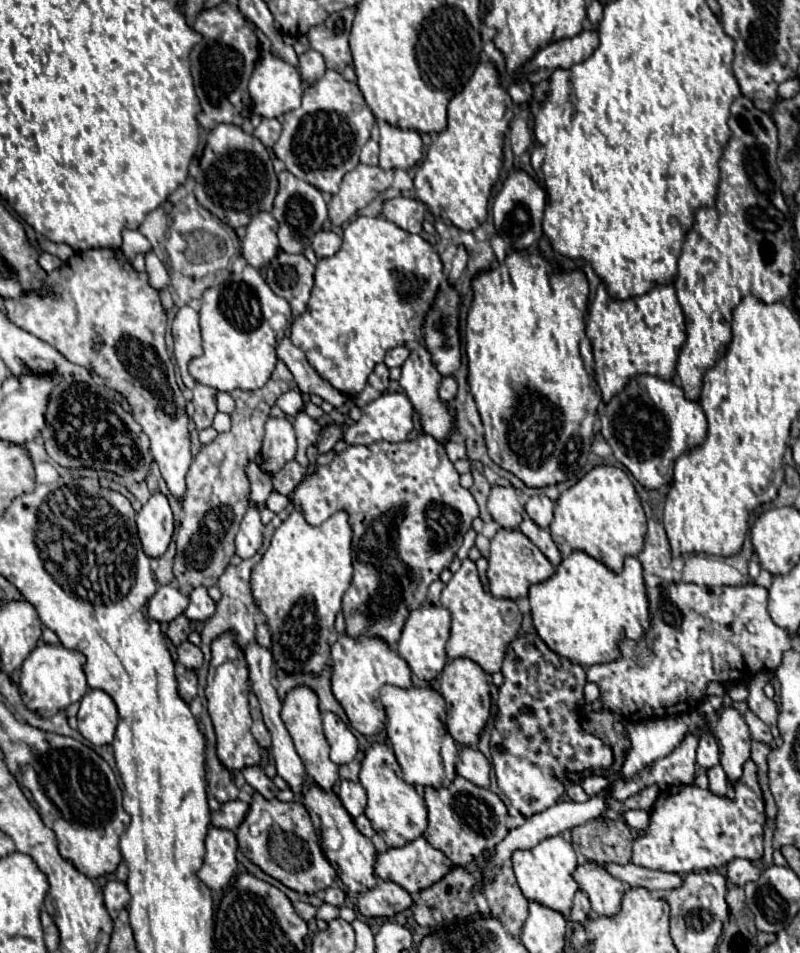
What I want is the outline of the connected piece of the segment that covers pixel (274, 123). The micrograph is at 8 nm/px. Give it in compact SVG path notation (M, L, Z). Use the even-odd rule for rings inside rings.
M263 118L261 124L255 128L253 134L255 134L267 148L271 148L271 146L279 140L281 130L283 130L283 126L281 126L281 122L279 122L277 118Z

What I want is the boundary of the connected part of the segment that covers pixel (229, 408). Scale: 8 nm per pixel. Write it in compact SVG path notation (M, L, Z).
M217 392L216 395L218 411L231 414L235 409L235 402L231 395L226 392Z

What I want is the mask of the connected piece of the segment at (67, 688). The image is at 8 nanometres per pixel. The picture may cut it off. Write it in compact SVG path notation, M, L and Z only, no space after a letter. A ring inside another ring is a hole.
M39 640L39 644L31 650L31 654L23 662L19 688L23 692L25 706L41 716L51 716L57 714L59 710L65 710L69 704L81 700L87 692L83 666L85 666L85 656L81 652L69 650L61 644L55 646Z

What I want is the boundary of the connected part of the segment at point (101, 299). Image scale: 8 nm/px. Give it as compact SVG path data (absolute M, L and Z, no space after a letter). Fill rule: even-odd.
M111 248L75 252L61 268L49 274L47 282L57 282L57 288L67 288L67 290L63 290L57 300L39 294L27 294L21 296L19 300L5 300L7 318L15 326L51 344L69 362L91 368L99 378L105 380L107 388L113 388L127 398L133 410L133 418L141 424L143 432L151 442L151 454L161 468L163 480L167 482L173 496L181 500L185 492L185 472L189 470L189 464L193 460L189 450L189 430L187 430L189 416L185 412L183 394L175 382L173 362L169 360L165 350L167 314L165 308L161 306L159 292L151 288L149 276L145 272L133 270L125 254L121 250L111 250Z

